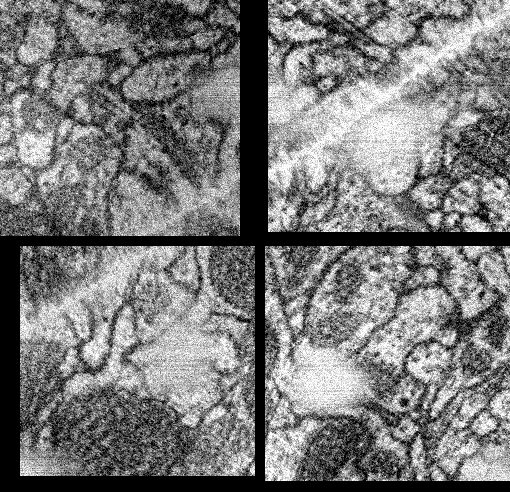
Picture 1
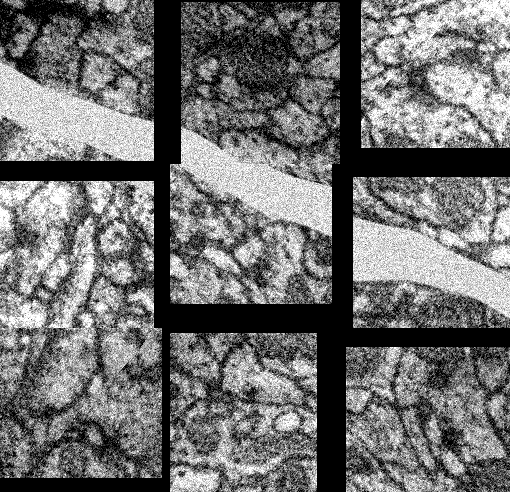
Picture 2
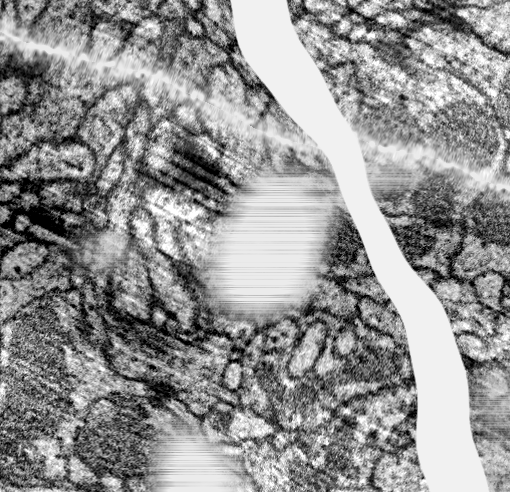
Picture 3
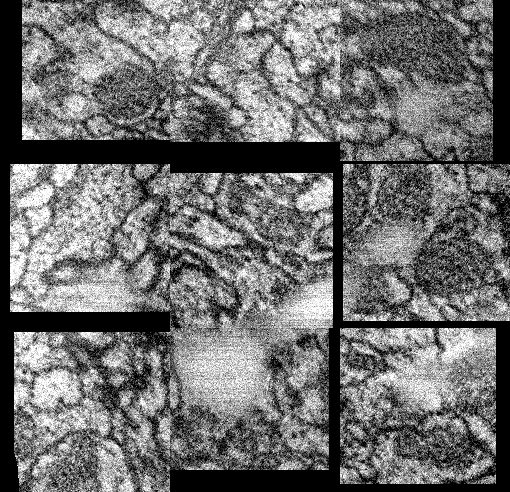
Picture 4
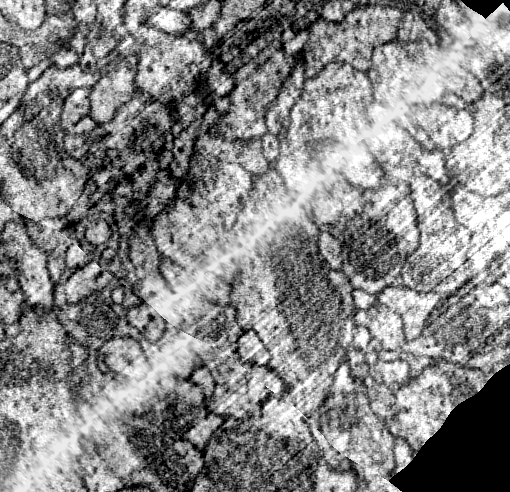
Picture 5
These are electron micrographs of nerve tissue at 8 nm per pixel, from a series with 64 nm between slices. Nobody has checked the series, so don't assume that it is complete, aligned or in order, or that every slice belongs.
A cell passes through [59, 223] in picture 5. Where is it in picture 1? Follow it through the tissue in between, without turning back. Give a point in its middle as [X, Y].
[81, 110]

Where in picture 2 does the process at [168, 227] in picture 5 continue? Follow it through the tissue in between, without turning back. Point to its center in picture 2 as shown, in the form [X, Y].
[296, 345]

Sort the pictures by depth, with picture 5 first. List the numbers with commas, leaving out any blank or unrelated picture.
5, 4, 3, 2, 1

